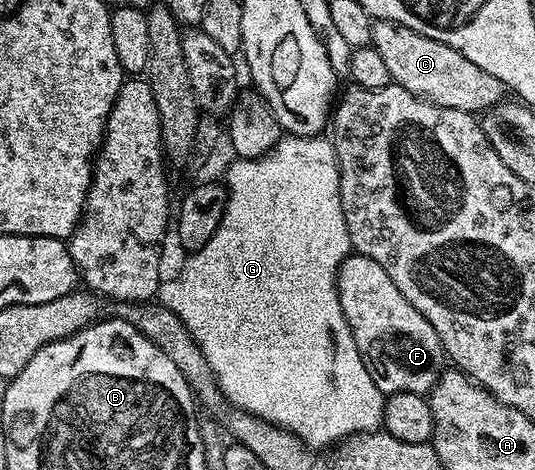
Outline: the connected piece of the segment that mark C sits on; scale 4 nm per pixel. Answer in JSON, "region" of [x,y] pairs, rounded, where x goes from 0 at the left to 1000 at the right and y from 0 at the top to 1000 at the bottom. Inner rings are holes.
{"region":[[[735,43],[695,45],[692,98],[712,117],[727,145],[733,177],[796,217],[893,245],[916,226],[942,215],[944,185],[936,170],[929,170],[929,162],[914,162],[907,145],[892,145],[892,136],[884,136],[884,128],[871,119],[862,119],[854,102],[839,102],[839,94],[809,85],[809,77],[787,77],[787,68],[757,60],[757,51],[742,51]]]}

